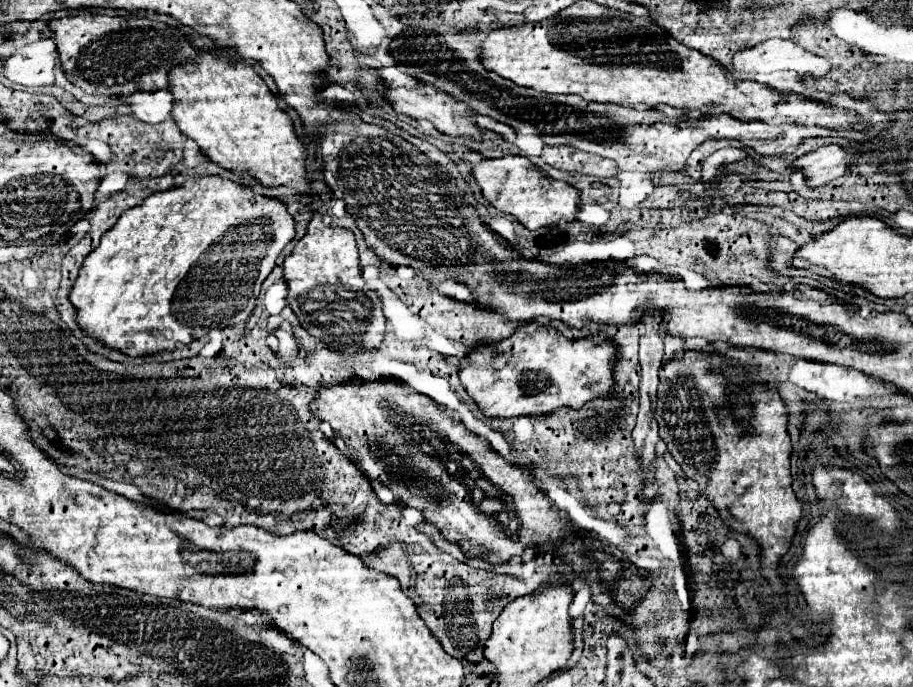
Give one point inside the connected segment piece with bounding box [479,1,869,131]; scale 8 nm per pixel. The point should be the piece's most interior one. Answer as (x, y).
(564, 54)

